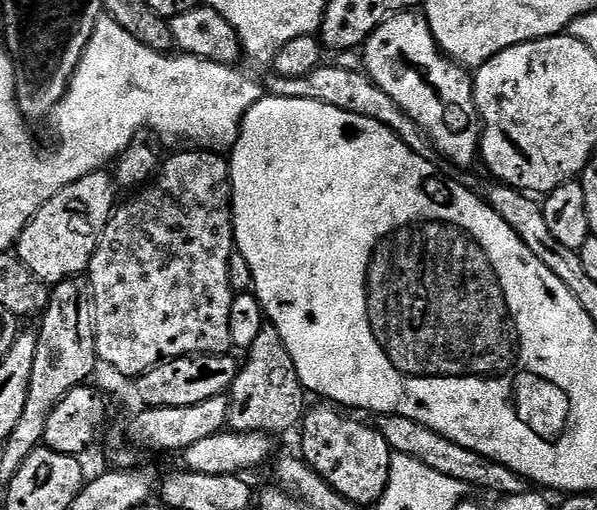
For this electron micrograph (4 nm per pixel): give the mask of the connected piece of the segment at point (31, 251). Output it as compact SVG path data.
M101 170L80 177L80 181L56 193L56 197L48 200L20 233L16 244L18 259L47 285L62 285L70 281L73 275L81 271L83 274L89 268L94 251L98 248L98 240L116 210L114 191L115 180Z

